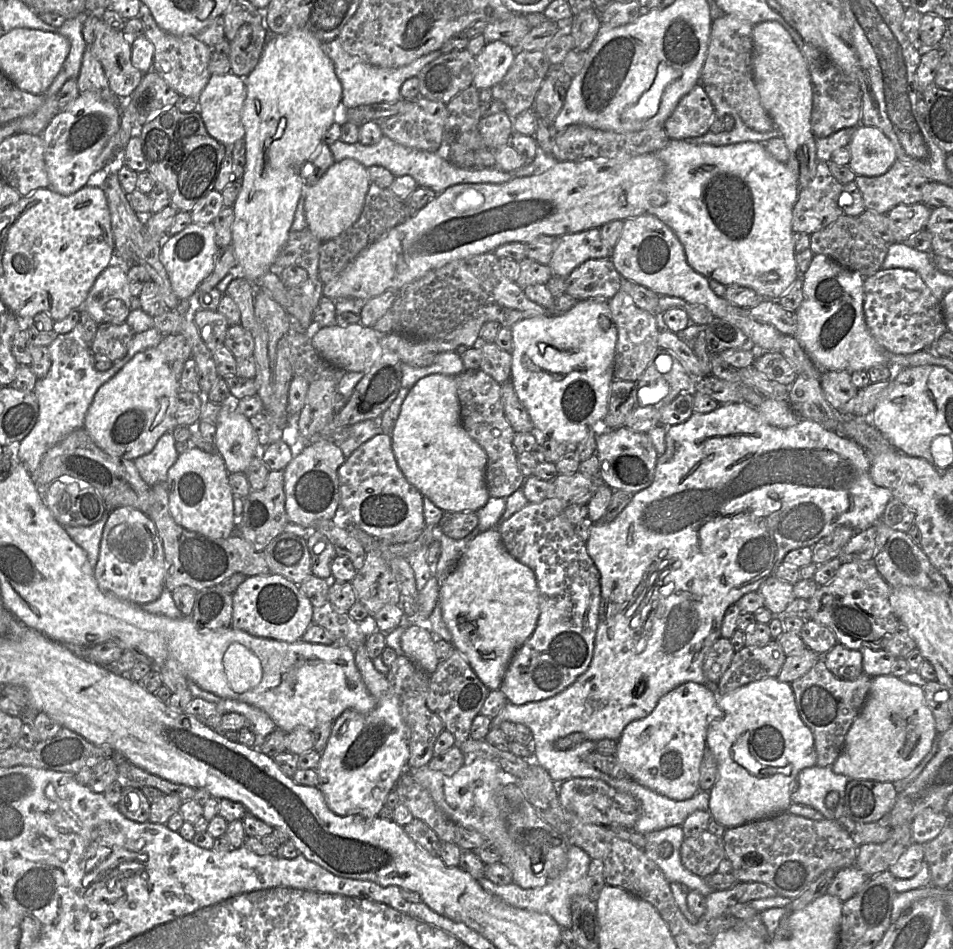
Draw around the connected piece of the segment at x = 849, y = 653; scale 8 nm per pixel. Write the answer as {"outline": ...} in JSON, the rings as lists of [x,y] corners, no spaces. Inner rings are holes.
{"outline":[[[836,644],[824,654],[823,661],[833,675],[843,680],[855,680],[863,673],[860,650],[851,650]]]}

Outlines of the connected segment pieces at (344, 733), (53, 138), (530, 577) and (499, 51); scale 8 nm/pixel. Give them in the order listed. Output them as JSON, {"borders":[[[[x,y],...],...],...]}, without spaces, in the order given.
{"borders":[[[[365,645],[354,652],[354,662],[367,690],[376,700],[376,706],[367,713],[345,710],[333,721],[316,769],[318,788],[328,807],[338,815],[378,816],[388,794],[407,769],[407,726],[401,716],[399,698],[386,676],[374,668]]],[[[80,93],[61,109],[41,134],[49,188],[68,196],[87,185],[89,178],[112,159],[117,148],[119,125],[119,107],[94,93]]],[[[498,528],[480,532],[469,541],[454,568],[441,583],[439,605],[454,649],[466,658],[490,691],[498,690],[513,655],[533,634],[540,614],[540,590],[536,576],[532,569],[506,551]]],[[[499,40],[487,43],[475,56],[476,70],[472,85],[479,90],[492,88],[511,67],[516,50]]]]}

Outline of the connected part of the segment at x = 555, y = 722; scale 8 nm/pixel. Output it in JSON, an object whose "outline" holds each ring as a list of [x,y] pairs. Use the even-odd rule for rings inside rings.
{"outline":[[[745,402],[722,404],[709,413],[693,413],[685,422],[667,427],[666,450],[657,460],[651,485],[634,493],[630,503],[613,521],[594,523],[586,541],[587,552],[600,573],[601,583],[600,619],[594,655],[589,668],[570,687],[553,697],[523,705],[507,702],[500,713],[492,718],[491,728],[499,727],[505,721],[527,726],[533,734],[532,761],[543,767],[555,783],[561,783],[570,778],[594,778],[606,782],[619,791],[632,794],[639,800],[642,808],[641,815],[632,828],[636,832],[646,834],[670,826],[681,826],[694,811],[708,810],[710,801],[708,791],[699,790],[691,798],[674,800],[640,785],[631,778],[613,778],[593,767],[585,758],[595,751],[597,741],[602,739],[618,741],[630,722],[648,716],[664,694],[682,683],[689,681],[699,683],[718,695],[717,684],[709,681],[703,673],[703,662],[714,642],[721,637],[721,622],[728,606],[736,603],[744,594],[757,591],[769,576],[774,576],[776,568],[783,562],[789,551],[806,546],[812,547],[821,538],[830,535],[840,526],[849,526],[858,532],[879,522],[893,495],[890,489],[878,486],[873,482],[870,470],[869,454],[855,441],[829,431],[809,419],[801,419],[799,423],[788,428],[772,426],[762,418],[756,408]],[[575,732],[583,733],[587,739],[580,745],[567,750],[555,748],[554,744],[558,739]]]}

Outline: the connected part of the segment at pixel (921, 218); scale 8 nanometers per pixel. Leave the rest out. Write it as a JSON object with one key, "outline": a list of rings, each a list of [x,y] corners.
{"outline":[[[923,202],[890,209],[886,214],[894,223],[894,242],[904,242],[912,233],[925,228],[931,212],[932,207]]]}

